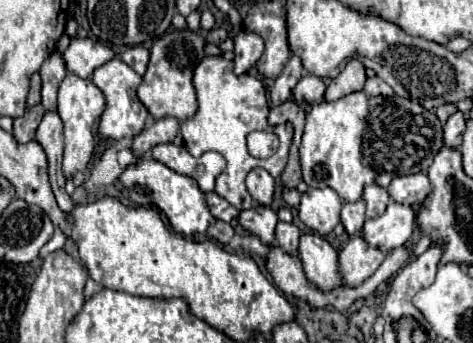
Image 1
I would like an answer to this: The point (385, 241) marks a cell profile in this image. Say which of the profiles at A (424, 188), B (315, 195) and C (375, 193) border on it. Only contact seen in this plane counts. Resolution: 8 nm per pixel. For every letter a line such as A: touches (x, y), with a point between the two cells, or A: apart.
A: touches (403, 203)
B: apart
C: touches (380, 214)

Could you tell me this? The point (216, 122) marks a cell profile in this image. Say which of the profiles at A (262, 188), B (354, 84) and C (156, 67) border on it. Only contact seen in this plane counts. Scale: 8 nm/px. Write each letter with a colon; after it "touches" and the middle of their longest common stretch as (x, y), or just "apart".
A: touches (247, 175)
B: apart
C: touches (194, 89)

